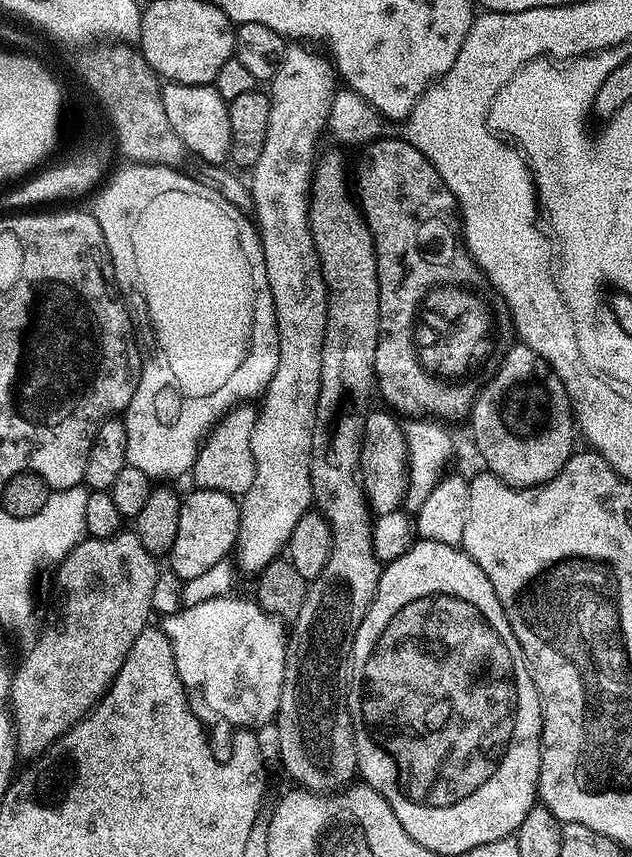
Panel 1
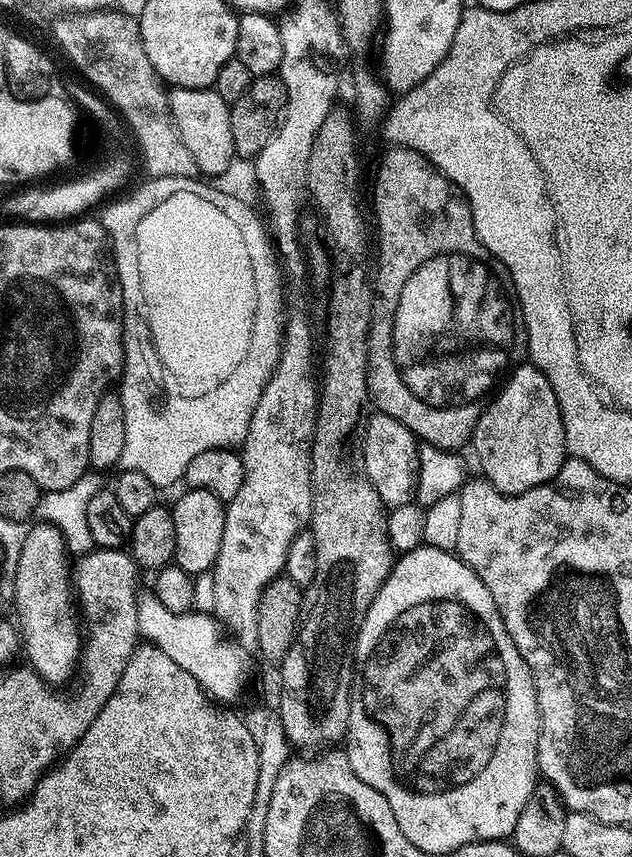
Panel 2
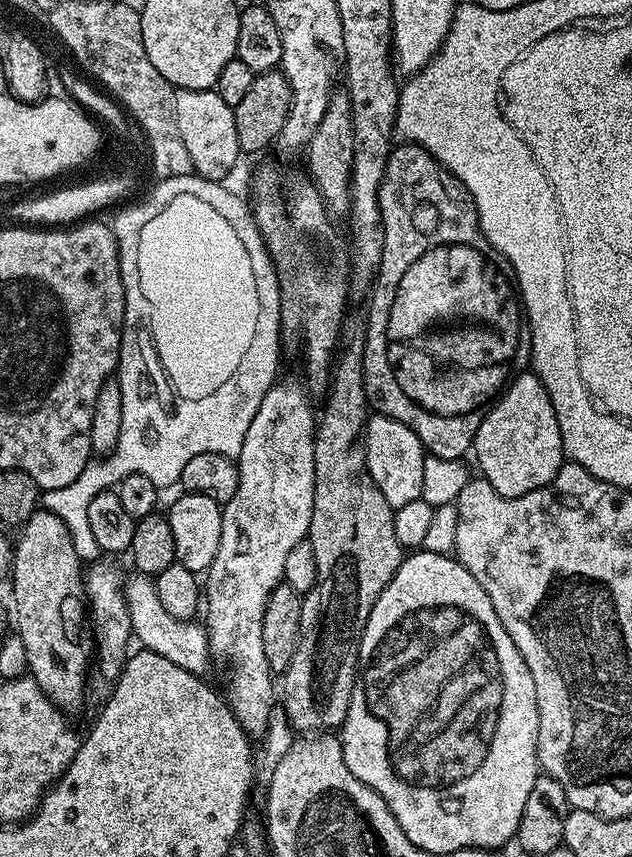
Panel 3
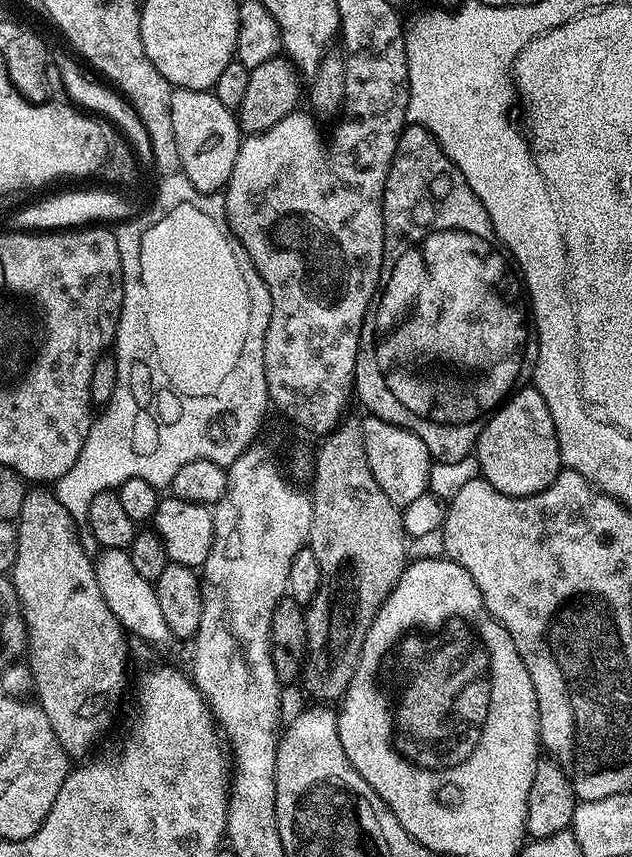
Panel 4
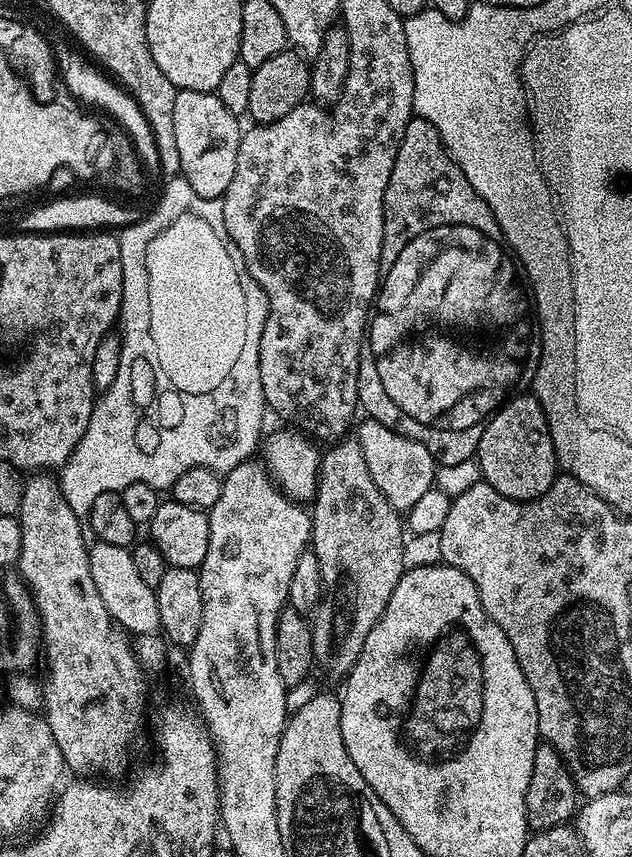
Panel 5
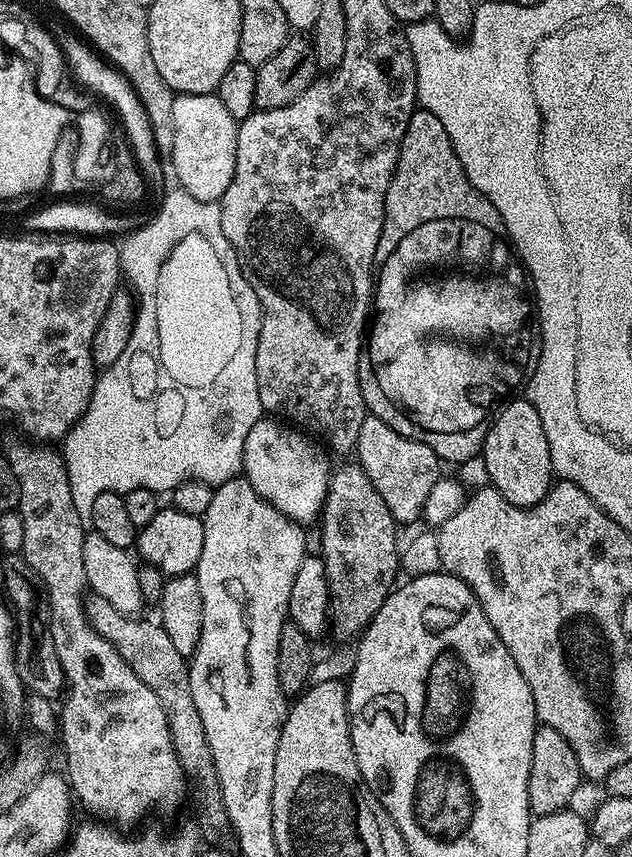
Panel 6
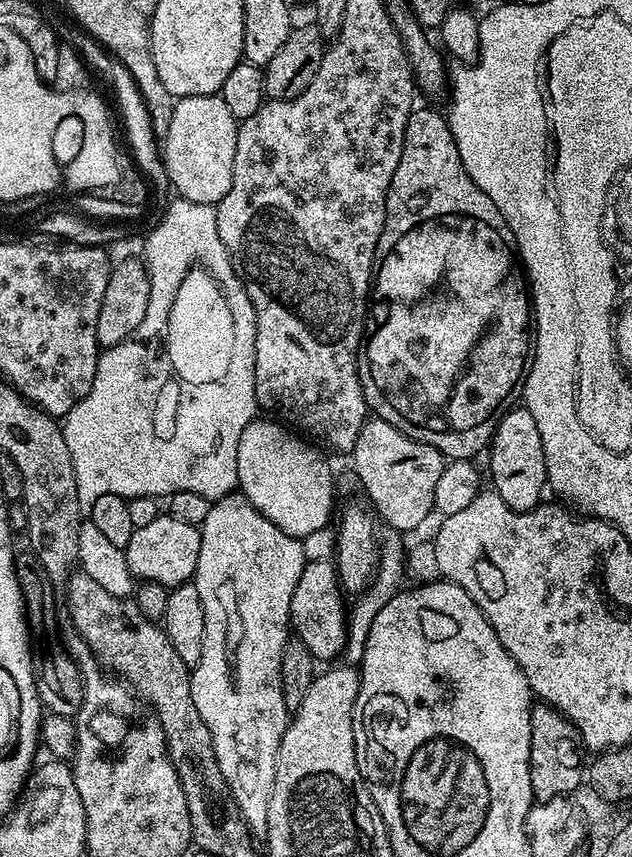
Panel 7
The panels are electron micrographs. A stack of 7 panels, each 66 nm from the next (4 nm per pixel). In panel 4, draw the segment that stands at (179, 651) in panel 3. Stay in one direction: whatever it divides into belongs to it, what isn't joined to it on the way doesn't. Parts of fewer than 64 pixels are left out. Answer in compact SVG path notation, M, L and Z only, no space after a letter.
M105 548L95 557L96 581L98 590L102 590L102 598L106 598L106 606L118 618L125 633L137 636L148 644L164 644L173 639L170 626L166 626L166 618L162 618L162 609L158 607L158 594L153 581L142 578L138 570L134 570L134 562L130 562L127 551L122 548Z

